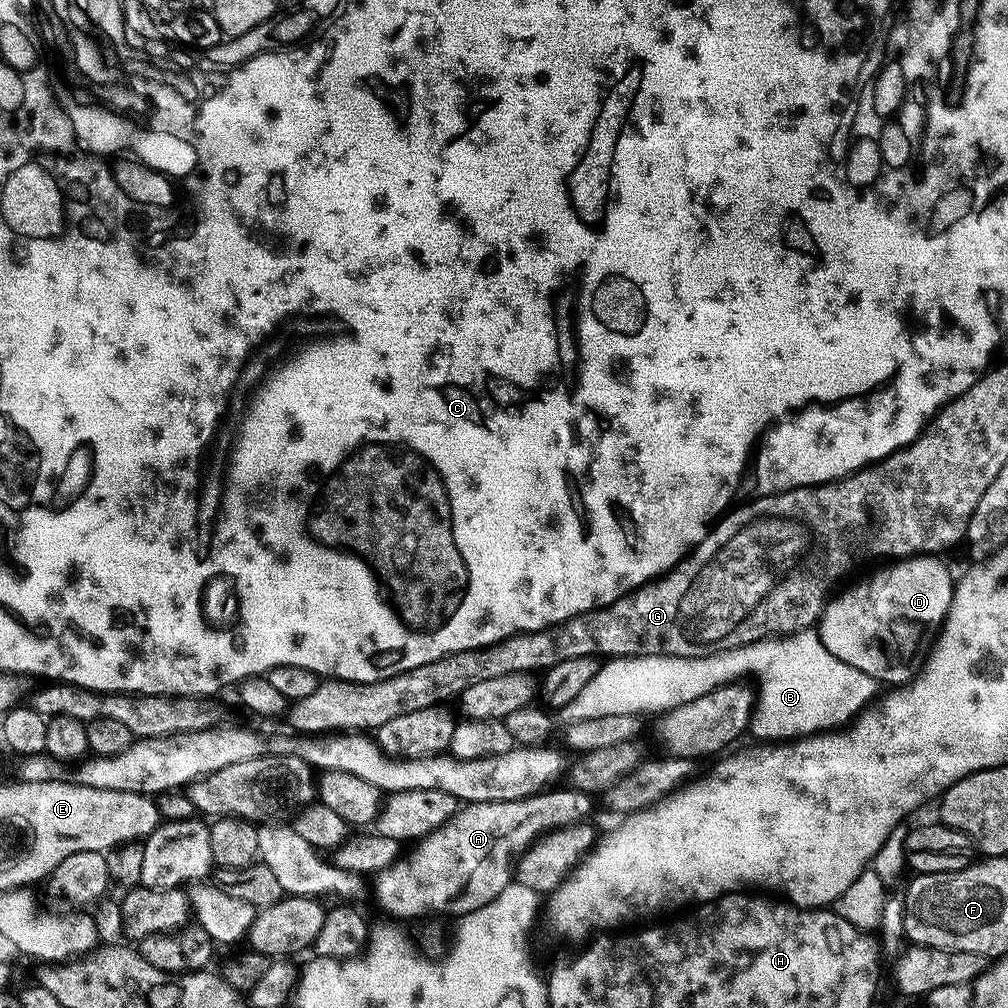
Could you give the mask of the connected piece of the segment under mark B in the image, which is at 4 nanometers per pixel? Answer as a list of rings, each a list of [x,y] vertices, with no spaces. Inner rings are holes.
[[[805,630],[706,656],[621,656],[609,659],[601,663],[598,674],[590,678],[587,686],[578,690],[578,698],[562,709],[562,716],[571,722],[582,718],[606,718],[606,714],[634,717],[639,717],[640,712],[663,714],[694,698],[702,698],[716,688],[743,681],[743,676],[756,679],[750,732],[760,742],[787,742],[839,729],[873,703],[878,689],[874,678],[842,662],[842,658],[834,658],[820,641],[819,631]]]

